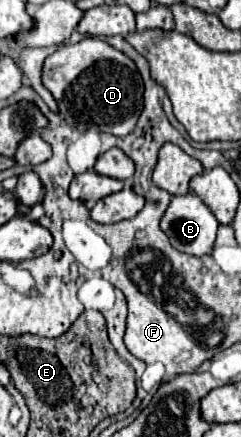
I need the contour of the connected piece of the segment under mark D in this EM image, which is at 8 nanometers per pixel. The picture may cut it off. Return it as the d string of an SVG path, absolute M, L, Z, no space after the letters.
M101 38L65 44L45 60L43 84L59 104L59 112L77 130L127 136L137 126L143 108L143 80L133 60Z

